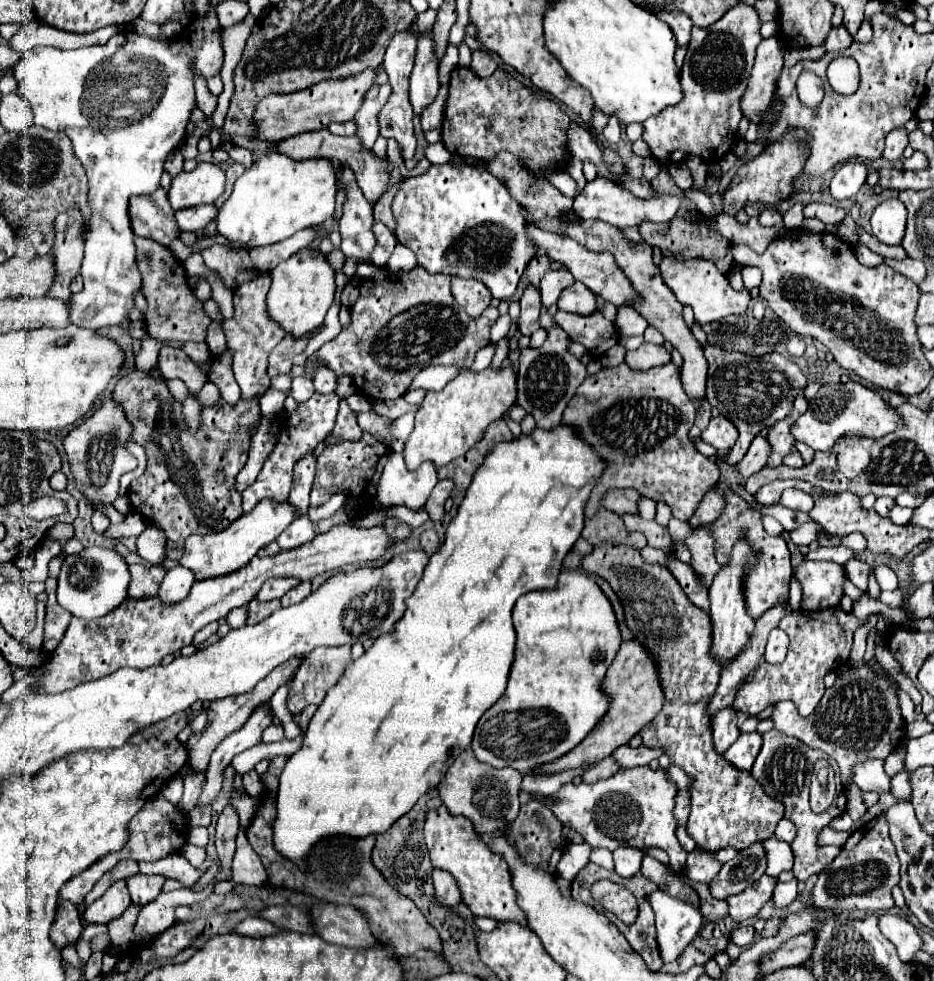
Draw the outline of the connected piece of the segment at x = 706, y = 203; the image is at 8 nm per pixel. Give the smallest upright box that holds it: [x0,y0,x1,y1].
[685,191,717,217]

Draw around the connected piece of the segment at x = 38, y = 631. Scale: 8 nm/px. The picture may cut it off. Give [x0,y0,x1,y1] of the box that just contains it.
[23,597,45,649]

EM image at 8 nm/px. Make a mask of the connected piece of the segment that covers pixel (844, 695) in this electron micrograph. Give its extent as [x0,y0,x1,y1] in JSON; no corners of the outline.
[769,667,905,785]

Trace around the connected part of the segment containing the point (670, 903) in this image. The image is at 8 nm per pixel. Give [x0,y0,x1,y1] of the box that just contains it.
[651,891,701,963]

